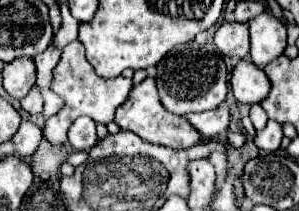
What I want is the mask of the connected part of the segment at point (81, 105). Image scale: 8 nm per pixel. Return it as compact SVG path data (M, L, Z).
M73 41L69 43L65 49L63 49L63 55L61 55L61 61L59 65L53 69L53 83L51 83L51 89L65 101L65 105L61 107L61 111L53 117L49 117L45 121L45 127L43 127L43 135L47 137L49 143L53 145L61 145L67 141L67 129L71 127L71 123L81 117L81 115L87 115L91 117L95 123L111 123L113 117L115 117L115 109L125 103L125 99L129 97L129 91L131 91L131 79L125 79L125 77L115 77L115 79L103 79L95 73L95 69L89 65L89 61L85 59L85 49L79 41Z

